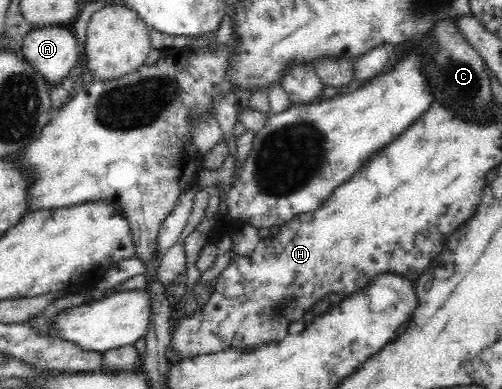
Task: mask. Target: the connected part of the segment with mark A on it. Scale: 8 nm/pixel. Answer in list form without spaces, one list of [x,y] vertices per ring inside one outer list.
[[[54,24],[32,28],[19,53],[45,80],[60,82],[77,64],[78,44],[70,30]]]

